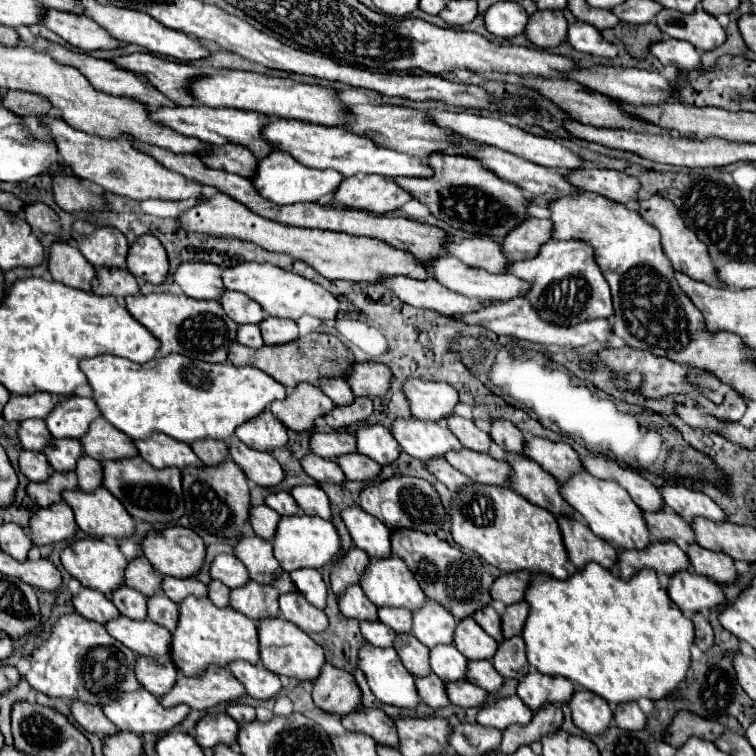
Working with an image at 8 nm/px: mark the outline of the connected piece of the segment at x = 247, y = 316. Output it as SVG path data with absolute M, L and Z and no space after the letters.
M226 290L226 292L222 292L218 302L236 324L258 324L264 320L264 312L262 312L260 304L256 304L252 298L244 296L240 292Z

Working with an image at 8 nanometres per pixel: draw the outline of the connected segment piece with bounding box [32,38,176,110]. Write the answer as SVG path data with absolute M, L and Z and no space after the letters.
M36 38L36 44L32 44L34 50L38 52L48 52L54 60L58 60L60 64L70 64L70 66L76 66L98 90L102 92L108 92L108 94L114 94L114 96L128 96L128 98L134 98L134 100L140 100L142 104L150 106L152 110L156 108L162 108L162 106L176 106L176 102L170 102L160 90L152 88L152 84L148 84L146 76L140 76L140 74L134 74L134 72L128 72L124 68L118 68L114 62L106 62L106 60L98 60L98 58L92 58L88 54L80 54L80 52L72 52L60 44L52 44L44 38Z

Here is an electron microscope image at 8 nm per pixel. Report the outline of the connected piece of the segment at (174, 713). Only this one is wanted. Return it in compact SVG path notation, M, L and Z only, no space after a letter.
M138 688L136 692L122 692L120 700L112 700L112 704L106 704L102 712L118 730L128 730L138 736L146 732L160 736L180 724L190 708L186 704L164 708L156 696Z

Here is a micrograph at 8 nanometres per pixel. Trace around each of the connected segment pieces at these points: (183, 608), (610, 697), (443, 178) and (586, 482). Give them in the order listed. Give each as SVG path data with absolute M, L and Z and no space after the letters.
M188 596L178 606L178 624L172 632L170 656L174 666L184 676L196 676L206 670L208 664L228 666L232 660L246 660L250 664L260 662L258 654L258 630L252 618L232 610L232 608L216 608L208 598Z
M586 564L582 570L574 572L570 578L566 580L556 580L548 574L534 574L532 584L528 584L528 590L524 592L524 600L530 606L530 614L526 618L524 630L522 630L522 638L526 642L526 658L528 662L542 674L552 674L552 676L564 676L584 688L588 688L590 692L602 696L608 702L620 704L620 702L632 702L638 698L650 698L650 700L660 700L666 694L670 694L674 688L678 688L682 684L682 680L686 678L686 672L690 668L690 646L694 644L694 626L692 620L686 618L680 608L676 608L676 604L672 604L672 600L666 594L666 588L660 584L656 572L652 572L650 568L644 568L644 572L636 572L636 576L632 580L622 580L616 578L610 570L602 568L600 564Z
M432 154L428 156L428 164L434 170L432 178L394 178L394 182L426 204L438 220L470 234L504 238L516 224L520 224L520 220L524 220L524 216L528 216L532 200L514 184L492 176L492 172L488 172L484 164L478 164L478 160L468 156Z
M584 470L572 476L572 480L562 482L560 492L564 500L586 520L588 528L606 542L612 542L622 550L642 550L650 544L650 532L646 528L642 510L632 502L628 492L616 484L616 480L598 480Z

